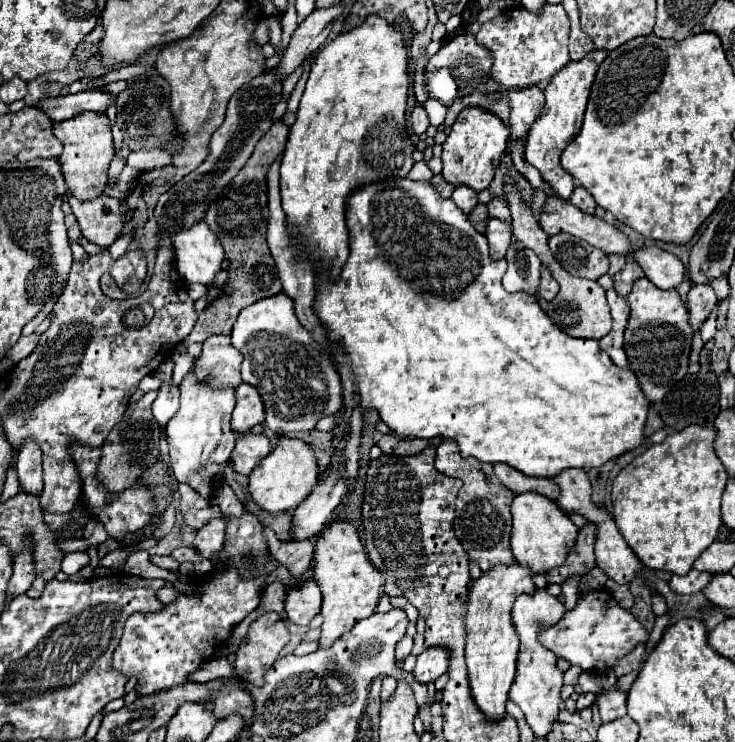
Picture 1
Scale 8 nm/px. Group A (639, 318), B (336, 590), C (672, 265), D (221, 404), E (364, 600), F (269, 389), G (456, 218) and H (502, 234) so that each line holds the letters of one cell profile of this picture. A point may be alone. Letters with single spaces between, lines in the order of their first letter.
A
B E
C
D
F
G
H

